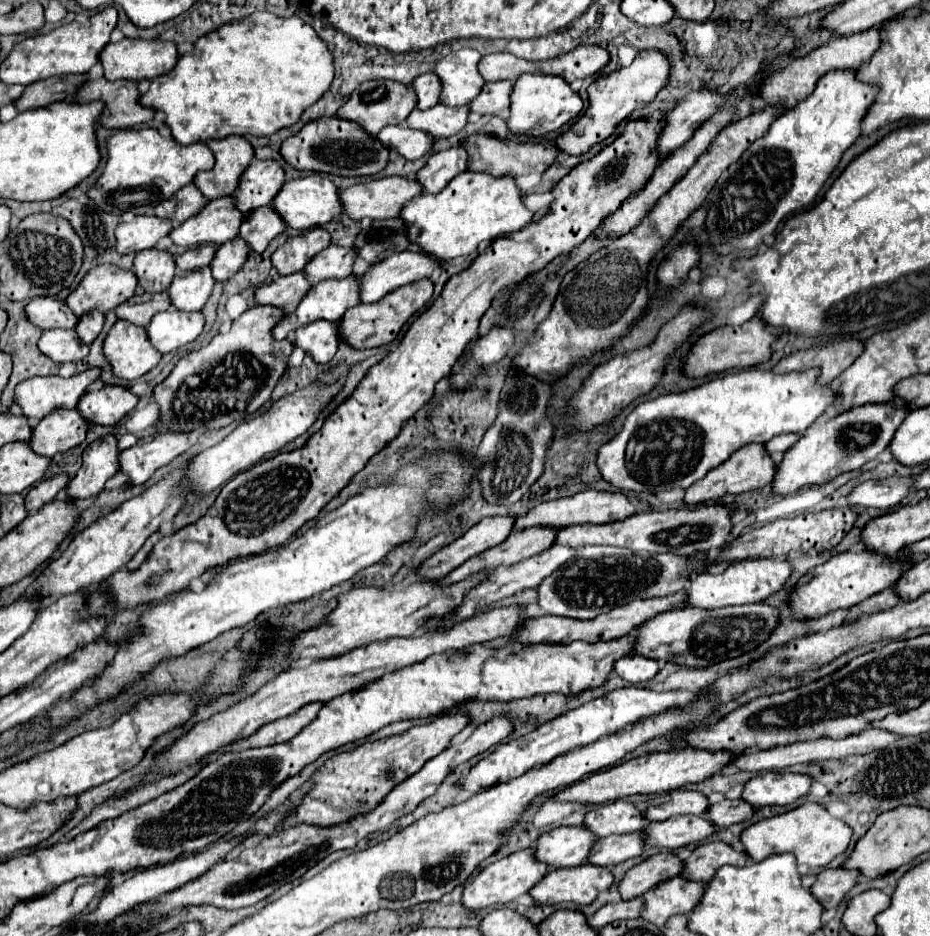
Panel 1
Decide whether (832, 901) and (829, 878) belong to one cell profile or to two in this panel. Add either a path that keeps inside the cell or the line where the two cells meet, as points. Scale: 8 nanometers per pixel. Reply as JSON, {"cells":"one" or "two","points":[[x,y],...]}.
{"cells":"one","points":[[837,894],[829,890]]}

